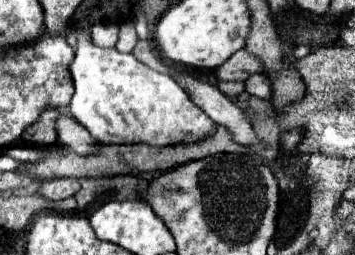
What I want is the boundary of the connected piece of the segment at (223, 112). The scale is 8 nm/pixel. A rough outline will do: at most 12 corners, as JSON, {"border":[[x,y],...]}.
{"border":[[176,82],[240,146],[258,144],[250,118],[212,84]]}

